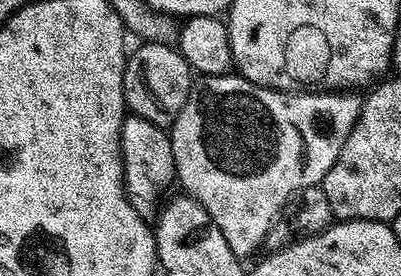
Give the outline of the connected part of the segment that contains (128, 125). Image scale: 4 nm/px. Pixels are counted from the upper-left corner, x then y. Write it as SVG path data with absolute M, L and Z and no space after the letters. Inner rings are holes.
M128 115L121 126L121 158L123 188L127 191L127 201L131 203L133 210L137 210L137 214L141 214L143 220L154 221L164 199L163 191L170 184L176 183L173 146L168 129L140 116Z

